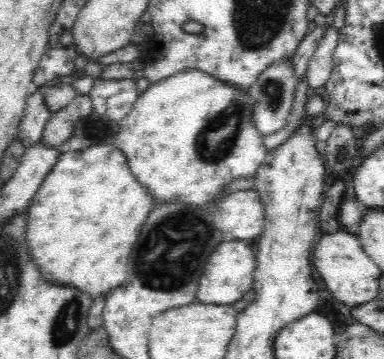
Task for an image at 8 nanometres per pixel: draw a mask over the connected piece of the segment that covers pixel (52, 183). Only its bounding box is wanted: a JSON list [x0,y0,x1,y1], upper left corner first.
[26,143,156,299]

